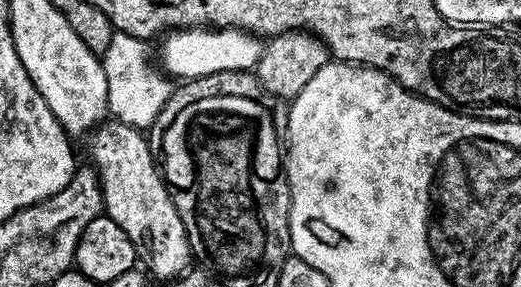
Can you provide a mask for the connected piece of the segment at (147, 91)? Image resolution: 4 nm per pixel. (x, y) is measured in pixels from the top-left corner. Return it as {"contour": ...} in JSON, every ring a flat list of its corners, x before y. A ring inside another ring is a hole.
{"contour":[[115,31,112,41,102,55,102,67,108,80,109,113,115,121,120,121,139,130,149,129,170,99,173,81,161,71,156,72,150,62,149,46,143,39]]}

